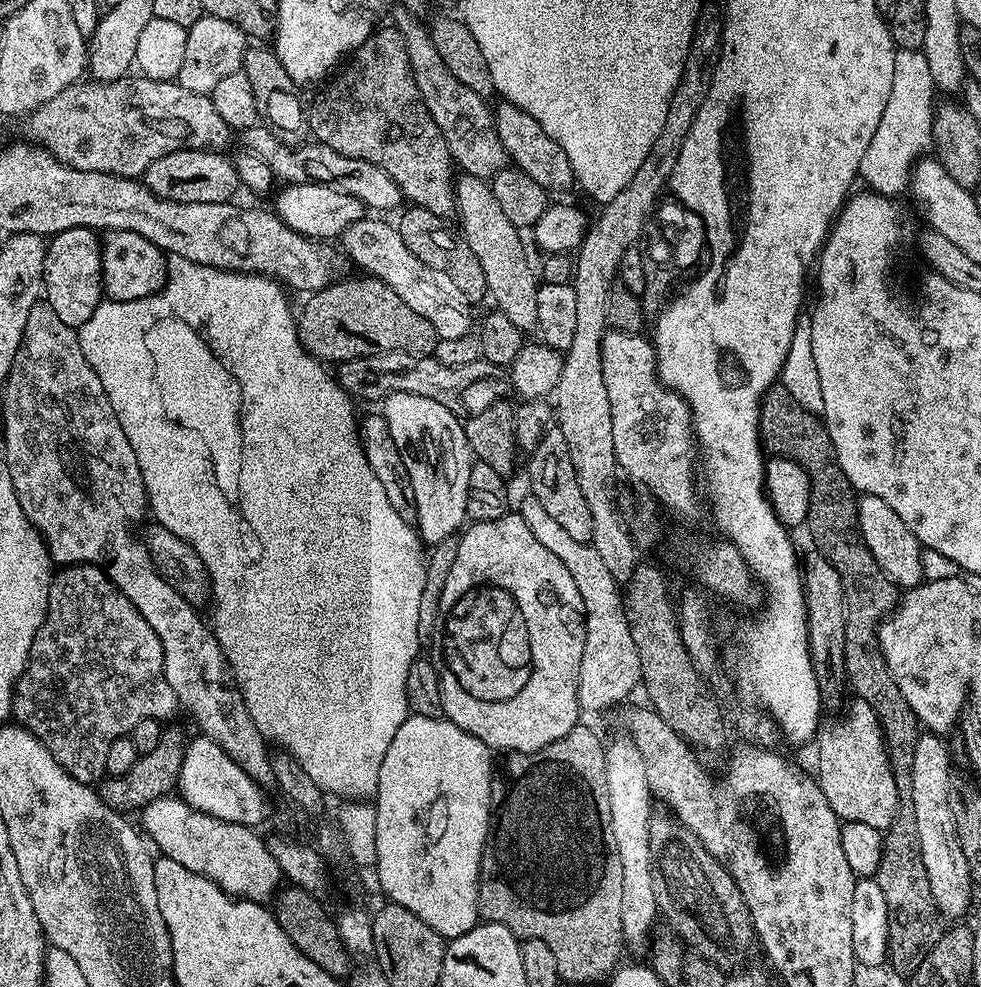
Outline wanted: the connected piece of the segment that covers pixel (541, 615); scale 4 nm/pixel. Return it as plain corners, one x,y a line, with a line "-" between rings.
509,514
482,522
469,523
458,536
458,555
454,558
454,567
446,578
446,586
442,586
440,599
440,637
436,643
434,663
436,673
440,676
440,689
444,703
444,716
454,726
466,730
474,738
478,738
490,750
500,754
510,752
537,752
550,742
558,742
562,734
570,734
570,730
581,723
582,713
578,702
578,670
582,666
582,646
586,642
586,622
584,621
584,603
582,594
578,594
578,586
574,586
574,578
570,578
570,570
562,566
562,562
538,538
530,526
518,514

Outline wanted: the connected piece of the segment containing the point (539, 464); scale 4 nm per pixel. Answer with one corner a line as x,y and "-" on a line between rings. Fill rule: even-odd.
552,426
545,432
542,442
527,457
528,460
528,484
532,487
531,495
538,502
542,502
542,507
546,509
546,514
574,538
574,542
591,544
594,534
594,518
590,518
590,506
586,506
586,498
582,495
582,486
578,486
578,474
574,470
574,462
570,458
570,446
566,446
566,438
562,438
559,428

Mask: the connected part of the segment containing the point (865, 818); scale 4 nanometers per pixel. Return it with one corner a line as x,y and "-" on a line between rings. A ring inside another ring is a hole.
855,698
847,701
843,712
841,720
821,719
816,729
815,779
822,794
826,794
830,810
834,810
841,821
862,822
865,826
887,830
900,810
900,795
898,786
894,786
878,714
874,714
870,702

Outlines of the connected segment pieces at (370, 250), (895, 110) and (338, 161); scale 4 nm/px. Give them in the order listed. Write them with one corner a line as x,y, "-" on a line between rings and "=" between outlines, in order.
371,218
355,220
342,233
344,252
360,267
357,269
390,286
390,290
394,290
394,294
398,294
398,298
402,298
402,302
410,306
410,310
422,314
422,318
426,318
426,322
434,326
439,339
462,338
469,335
474,328
473,305
462,294
462,290
458,290
458,286
454,286
454,282
446,278
446,274
426,266
422,258
410,254
406,242
402,242
402,234
395,223
387,224
384,221
387,219
376,219
380,220
371,220
=
905,48
897,51
894,58
894,83
890,85
890,99
886,102
886,110
882,110
882,118
878,121
878,130
874,130
874,138
870,138
870,146
866,146
866,154
862,154
862,162
860,163
860,175
861,181
865,180
867,187
873,192
878,192
882,196
889,198
899,197
899,192
909,187
909,175
912,167
921,157
925,155
932,148
932,118
934,115
934,99
932,100
932,94
934,95
934,87
930,76
930,69
927,66
927,60
921,51
915,52
914,50
906,50
=
257,126
255,128
243,129
243,147
256,156
262,157
266,166
270,166
273,177
285,185
290,184
330,184
338,191
344,192
347,196
354,196
361,200
365,209
377,208
377,213
388,214
391,208
399,209
402,204
400,188
374,162
366,162
362,158
346,158
346,154
338,154
338,150
330,150
330,146
319,142
301,143
293,147
284,143
271,128
267,126

